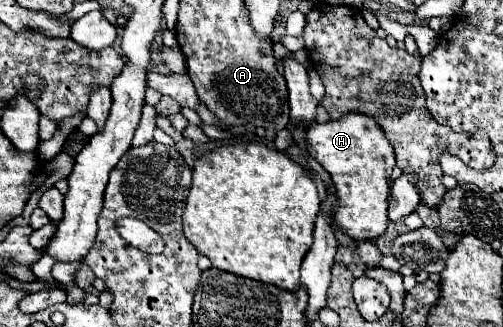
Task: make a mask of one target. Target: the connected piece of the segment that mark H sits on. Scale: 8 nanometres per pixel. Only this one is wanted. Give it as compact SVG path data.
M359 113L337 121L313 123L307 127L307 151L331 175L337 189L337 209L333 223L355 241L373 241L387 229L389 177L395 167L395 153L379 125Z

